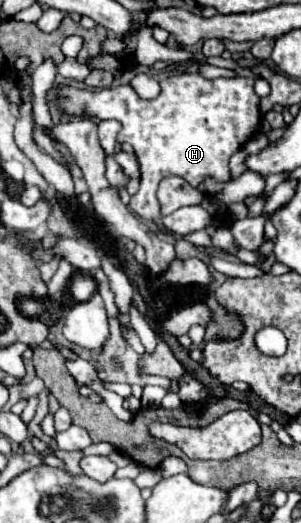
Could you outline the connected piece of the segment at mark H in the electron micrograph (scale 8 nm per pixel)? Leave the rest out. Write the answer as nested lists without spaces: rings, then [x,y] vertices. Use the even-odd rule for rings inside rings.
[[[180,73],[170,75],[160,81],[160,95],[152,101],[142,101],[130,85],[110,87],[104,91],[84,91],[74,87],[60,87],[60,103],[66,115],[78,117],[96,117],[96,119],[116,119],[122,123],[118,141],[126,141],[134,147],[136,159],[140,163],[140,191],[130,199],[130,209],[150,221],[160,221],[158,211],[160,205],[156,201],[158,183],[166,177],[182,177],[192,187],[200,187],[206,177],[216,181],[230,181],[230,157],[244,147],[252,137],[260,133],[260,97],[254,93],[254,79],[252,77],[234,77],[234,79],[206,79],[200,73]]]

